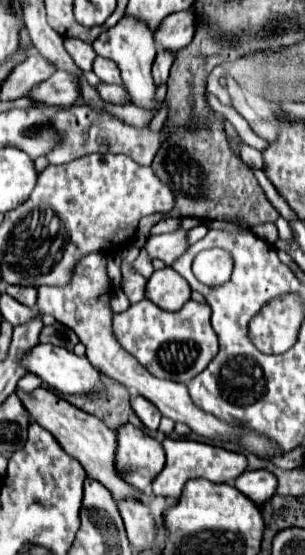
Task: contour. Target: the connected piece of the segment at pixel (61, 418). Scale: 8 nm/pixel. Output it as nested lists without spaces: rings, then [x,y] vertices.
[[[39,387],[33,393],[17,391],[17,395],[21,397],[21,403],[29,411],[31,419],[53,433],[53,437],[59,441],[59,445],[65,449],[65,453],[75,457],[83,465],[89,479],[97,479],[99,483],[103,483],[103,487],[109,489],[109,493],[113,495],[113,499],[117,503],[121,503],[121,499],[129,499],[129,497],[137,499],[137,489],[129,487],[129,483],[125,483],[125,479],[121,479],[121,475],[117,475],[117,465],[113,463],[113,459],[117,455],[117,433],[115,431],[105,427],[97,417],[73,407],[71,403],[67,403],[65,399],[61,399],[59,395],[55,395],[49,389]]]

